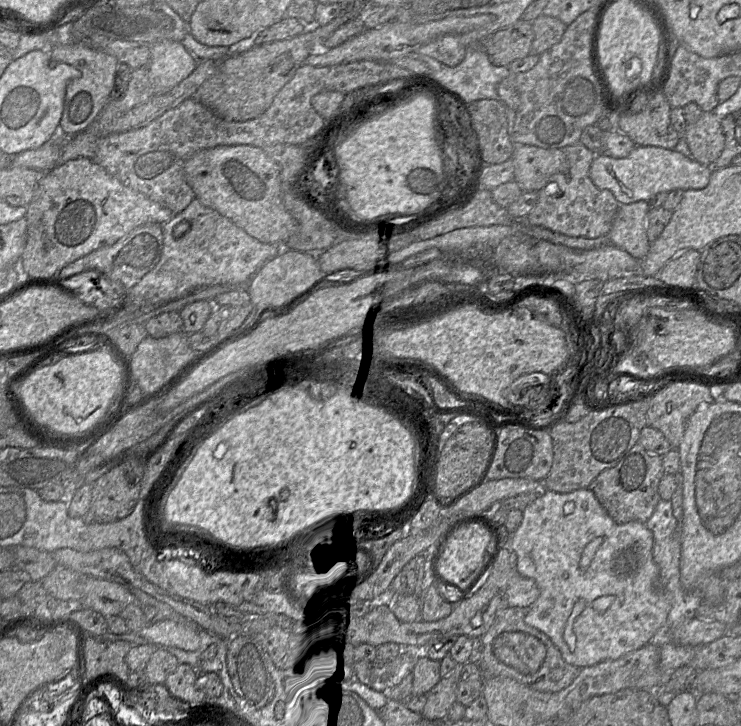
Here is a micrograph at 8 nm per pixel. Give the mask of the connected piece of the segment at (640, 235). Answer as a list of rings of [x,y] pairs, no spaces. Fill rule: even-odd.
[[[646,201],[620,205],[608,233],[609,243],[641,259],[650,248],[647,236],[647,214],[650,206]]]

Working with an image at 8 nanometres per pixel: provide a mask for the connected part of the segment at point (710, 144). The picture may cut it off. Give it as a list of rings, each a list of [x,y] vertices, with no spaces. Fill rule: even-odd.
[[[713,111],[703,112],[693,124],[687,124],[683,135],[693,158],[713,169],[713,163],[725,147],[721,119]]]

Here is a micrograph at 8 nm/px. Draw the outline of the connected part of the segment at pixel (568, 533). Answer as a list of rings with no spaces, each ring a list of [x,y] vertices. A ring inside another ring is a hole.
[[[582,488],[570,493],[543,491],[535,501],[523,510],[523,518],[518,529],[509,536],[509,549],[517,557],[517,570],[521,576],[536,582],[540,595],[535,603],[528,608],[525,622],[549,637],[559,649],[566,662],[579,669],[596,665],[605,660],[618,659],[646,644],[656,641],[667,628],[667,617],[670,602],[659,583],[659,569],[653,559],[653,534],[645,523],[632,521],[624,524],[616,523],[600,504],[595,494],[588,488]]]

